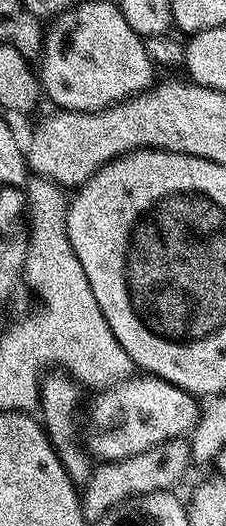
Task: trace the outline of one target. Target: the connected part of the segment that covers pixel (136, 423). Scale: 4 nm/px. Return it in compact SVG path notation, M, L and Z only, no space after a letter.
M153 376L128 377L93 397L90 415L84 418L84 446L95 459L107 462L148 452L148 448L173 438L186 438L198 423L200 413L200 402L195 395Z

